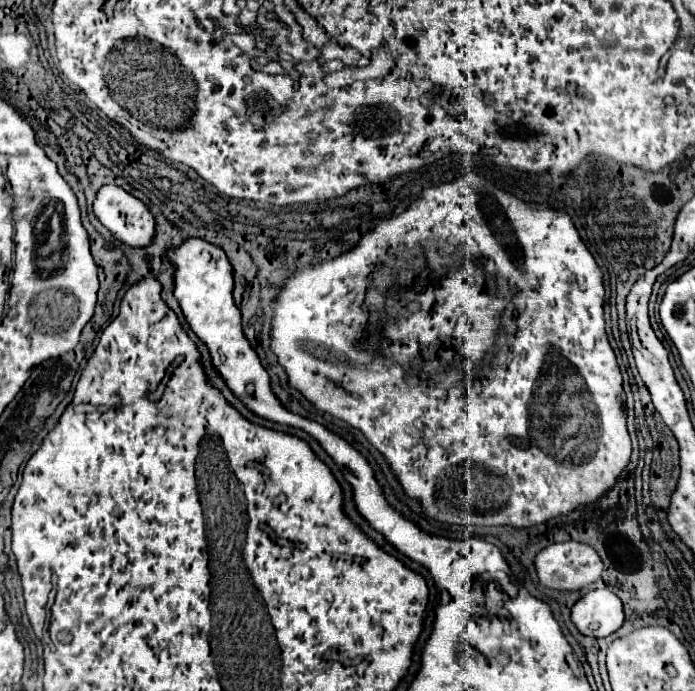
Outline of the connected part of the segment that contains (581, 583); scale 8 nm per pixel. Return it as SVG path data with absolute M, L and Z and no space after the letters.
M558 542L536 556L538 578L558 590L580 590L594 584L602 574L602 560L594 548L582 542Z

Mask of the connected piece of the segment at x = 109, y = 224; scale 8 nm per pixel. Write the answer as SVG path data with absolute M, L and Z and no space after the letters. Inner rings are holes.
M106 184L98 190L98 194L94 198L94 216L100 220L102 226L106 226L112 232L112 236L118 242L132 246L132 248L146 248L152 244L152 240L156 236L156 222L148 210L148 206L114 184L112 186Z

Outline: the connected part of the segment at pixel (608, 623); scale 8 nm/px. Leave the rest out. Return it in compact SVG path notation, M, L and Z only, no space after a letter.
M608 588L590 590L574 604L572 622L586 636L610 636L624 622L622 600Z

